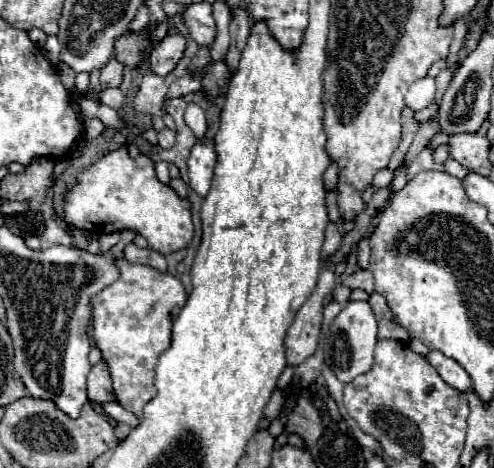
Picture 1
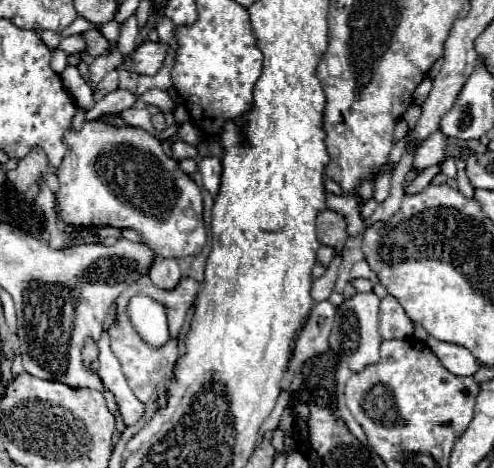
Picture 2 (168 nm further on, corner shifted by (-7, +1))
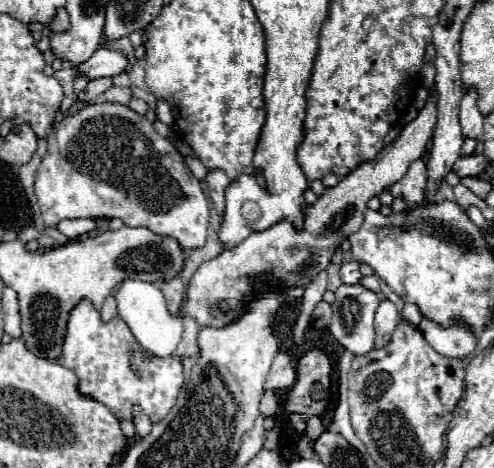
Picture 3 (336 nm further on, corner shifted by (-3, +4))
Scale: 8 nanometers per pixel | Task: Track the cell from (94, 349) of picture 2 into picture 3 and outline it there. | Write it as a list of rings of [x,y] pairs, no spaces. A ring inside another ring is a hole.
[[[81,301],[71,311],[71,321],[67,323],[67,337],[63,345],[63,357],[57,361],[59,365],[75,371],[79,377],[79,391],[87,397],[95,397],[103,405],[107,405],[115,417],[131,419],[131,405],[141,405],[149,419],[161,421],[169,409],[175,405],[175,399],[183,387],[183,365],[177,357],[151,357],[135,337],[127,325],[115,317],[109,323],[103,323],[99,313],[89,301]],[[137,363],[139,373],[133,373],[129,367]]]

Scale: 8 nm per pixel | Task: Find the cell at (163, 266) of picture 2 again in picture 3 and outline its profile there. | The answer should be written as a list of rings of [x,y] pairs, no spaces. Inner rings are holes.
[[[177,275],[177,277],[169,279],[169,281],[163,281],[163,283],[161,283],[161,291],[163,291],[165,299],[167,299],[169,311],[171,311],[173,315],[179,315],[179,305],[181,305],[181,301],[183,301],[183,297],[185,297],[185,285],[183,285],[181,277]]]

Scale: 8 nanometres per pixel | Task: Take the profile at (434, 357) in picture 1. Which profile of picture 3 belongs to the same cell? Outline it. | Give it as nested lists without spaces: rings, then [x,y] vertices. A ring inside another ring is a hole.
[[[423,319],[419,323],[419,331],[423,333],[425,341],[443,357],[465,359],[475,351],[475,335],[467,329],[459,329],[459,327],[443,329],[433,321]]]

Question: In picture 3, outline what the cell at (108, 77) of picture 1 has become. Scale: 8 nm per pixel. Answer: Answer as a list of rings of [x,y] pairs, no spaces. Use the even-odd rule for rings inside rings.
[[[101,77],[101,79],[91,79],[89,83],[87,83],[87,87],[85,87],[85,93],[93,99],[93,97],[97,97],[97,95],[101,95],[101,93],[105,93],[109,87],[111,87],[113,83],[111,83],[111,79],[109,77]]]

